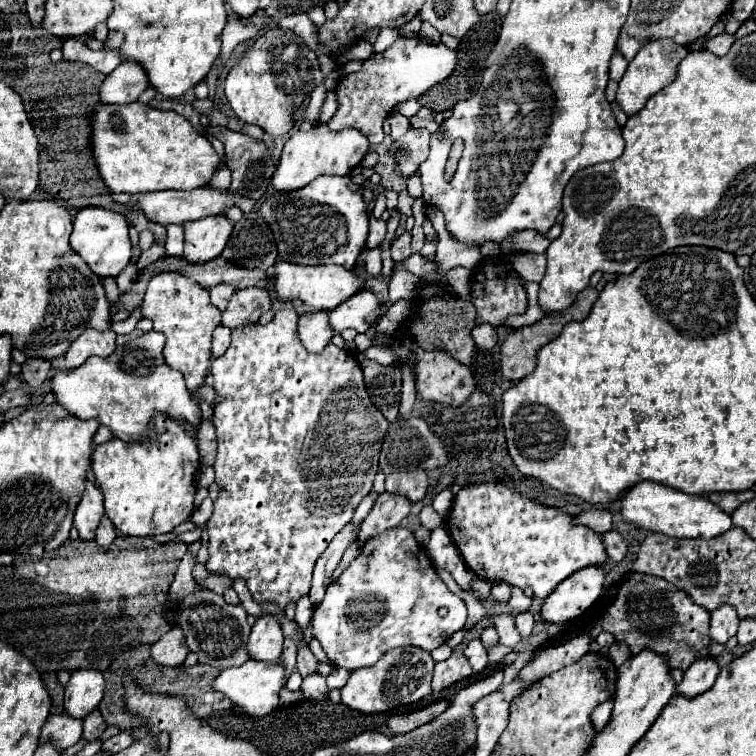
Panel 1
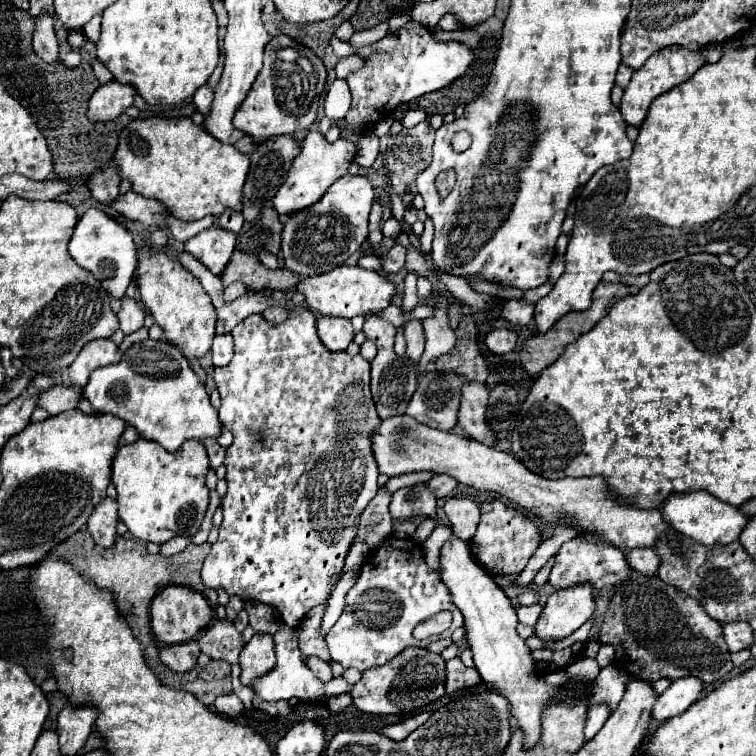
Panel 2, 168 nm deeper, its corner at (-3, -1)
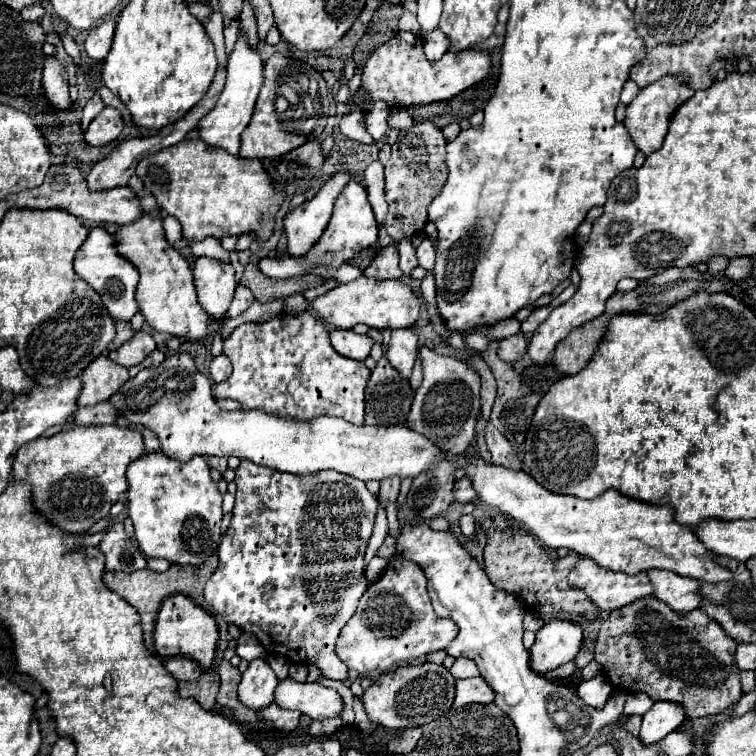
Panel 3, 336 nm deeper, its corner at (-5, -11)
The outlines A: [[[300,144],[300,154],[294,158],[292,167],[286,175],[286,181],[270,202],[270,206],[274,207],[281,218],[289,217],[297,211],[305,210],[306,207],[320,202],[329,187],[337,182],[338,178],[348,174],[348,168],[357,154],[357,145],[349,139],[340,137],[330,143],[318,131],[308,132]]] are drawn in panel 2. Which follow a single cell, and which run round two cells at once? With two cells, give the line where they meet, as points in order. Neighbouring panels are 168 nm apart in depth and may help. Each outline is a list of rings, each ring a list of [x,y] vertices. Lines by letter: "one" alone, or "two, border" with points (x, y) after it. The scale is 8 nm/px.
A: one

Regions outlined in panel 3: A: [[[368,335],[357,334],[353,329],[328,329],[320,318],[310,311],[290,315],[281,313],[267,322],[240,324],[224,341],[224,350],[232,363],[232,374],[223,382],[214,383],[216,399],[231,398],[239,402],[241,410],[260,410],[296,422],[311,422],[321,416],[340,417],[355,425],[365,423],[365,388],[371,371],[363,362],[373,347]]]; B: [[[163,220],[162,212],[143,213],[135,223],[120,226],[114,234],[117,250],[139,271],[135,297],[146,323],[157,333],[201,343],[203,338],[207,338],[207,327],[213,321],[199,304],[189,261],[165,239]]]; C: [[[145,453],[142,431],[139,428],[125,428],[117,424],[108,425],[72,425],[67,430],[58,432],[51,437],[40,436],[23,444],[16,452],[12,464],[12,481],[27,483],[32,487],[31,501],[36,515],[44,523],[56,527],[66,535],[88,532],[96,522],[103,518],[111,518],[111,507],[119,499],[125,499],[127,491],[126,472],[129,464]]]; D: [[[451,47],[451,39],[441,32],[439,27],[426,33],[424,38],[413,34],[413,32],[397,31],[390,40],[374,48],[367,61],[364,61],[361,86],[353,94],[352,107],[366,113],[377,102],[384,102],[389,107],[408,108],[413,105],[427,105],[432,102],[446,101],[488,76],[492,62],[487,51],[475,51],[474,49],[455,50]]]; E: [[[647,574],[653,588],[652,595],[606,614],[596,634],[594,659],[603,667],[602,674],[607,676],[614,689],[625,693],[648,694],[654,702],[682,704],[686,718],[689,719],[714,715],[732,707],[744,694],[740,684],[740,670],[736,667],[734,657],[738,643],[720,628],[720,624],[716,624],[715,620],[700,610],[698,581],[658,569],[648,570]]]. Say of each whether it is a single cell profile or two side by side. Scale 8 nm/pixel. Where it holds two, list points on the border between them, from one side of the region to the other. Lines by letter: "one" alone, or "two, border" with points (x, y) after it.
A: two, border (331, 330), (328, 335), (330, 345), (341, 355), (362, 361)
B: one
C: one
D: two, border (424, 38), (423, 50), (429, 59), (436, 60), (451, 48)
E: two, border (652, 595), (679, 612), (698, 607)

